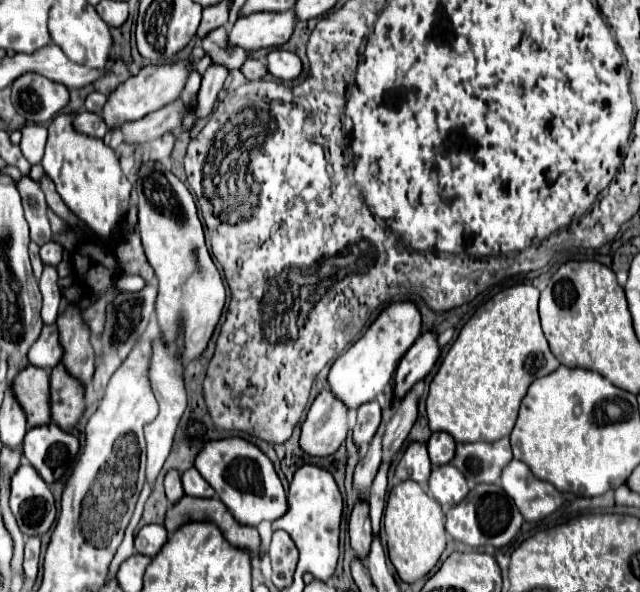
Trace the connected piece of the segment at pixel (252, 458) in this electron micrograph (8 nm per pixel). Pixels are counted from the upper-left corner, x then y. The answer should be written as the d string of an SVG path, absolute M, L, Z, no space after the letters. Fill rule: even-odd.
M234 436L234 438L212 440L198 454L198 460L194 462L194 466L204 476L204 480L216 490L216 496L226 504L228 512L244 526L258 526L264 520L274 522L288 512L286 490L274 470L272 460L256 444L244 438ZM258 478L262 480L262 488L266 490L264 498L252 492L252 486L258 486Z

